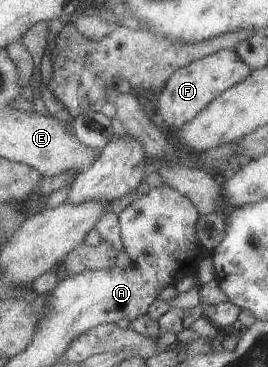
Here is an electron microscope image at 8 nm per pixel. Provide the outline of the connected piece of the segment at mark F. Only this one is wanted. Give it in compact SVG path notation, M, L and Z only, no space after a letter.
M219 50L192 61L169 76L164 88L156 96L157 114L166 123L169 132L174 132L184 125L184 121L190 121L196 113L200 113L214 97L243 81L250 73L250 67L240 61L233 50Z

